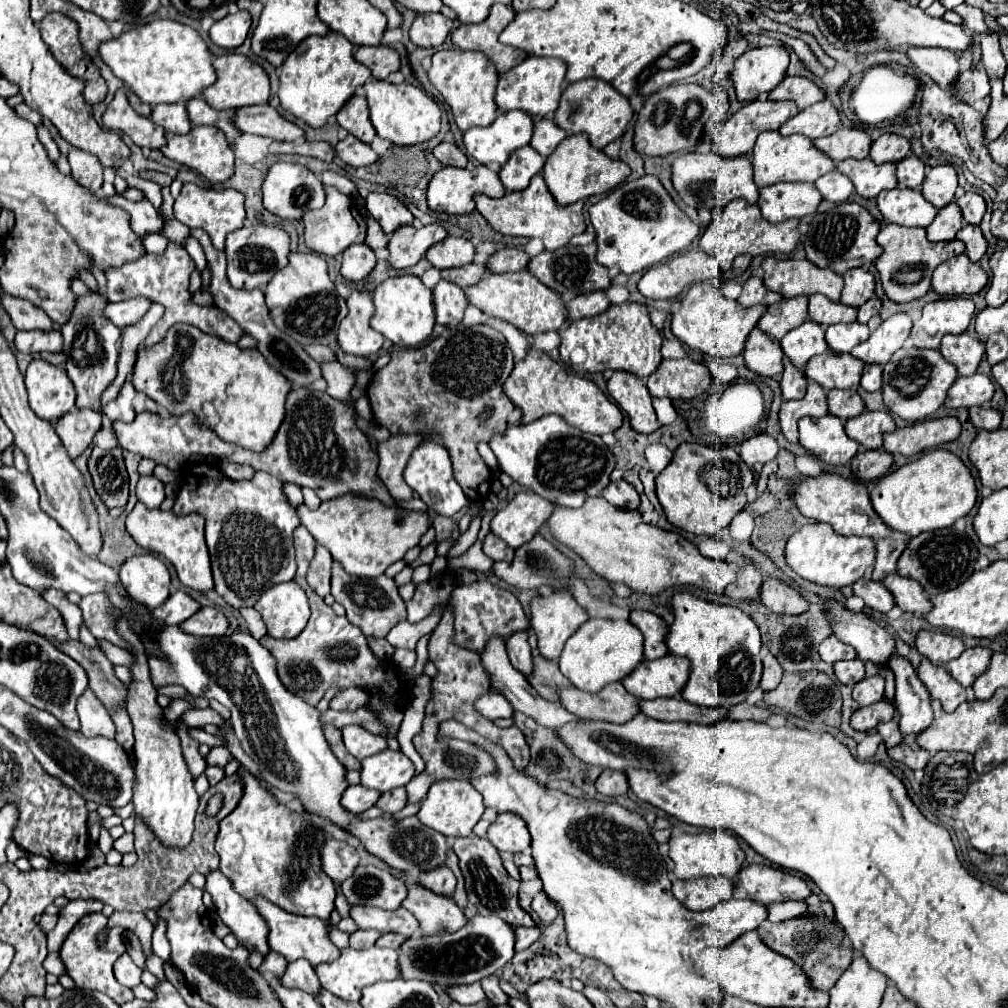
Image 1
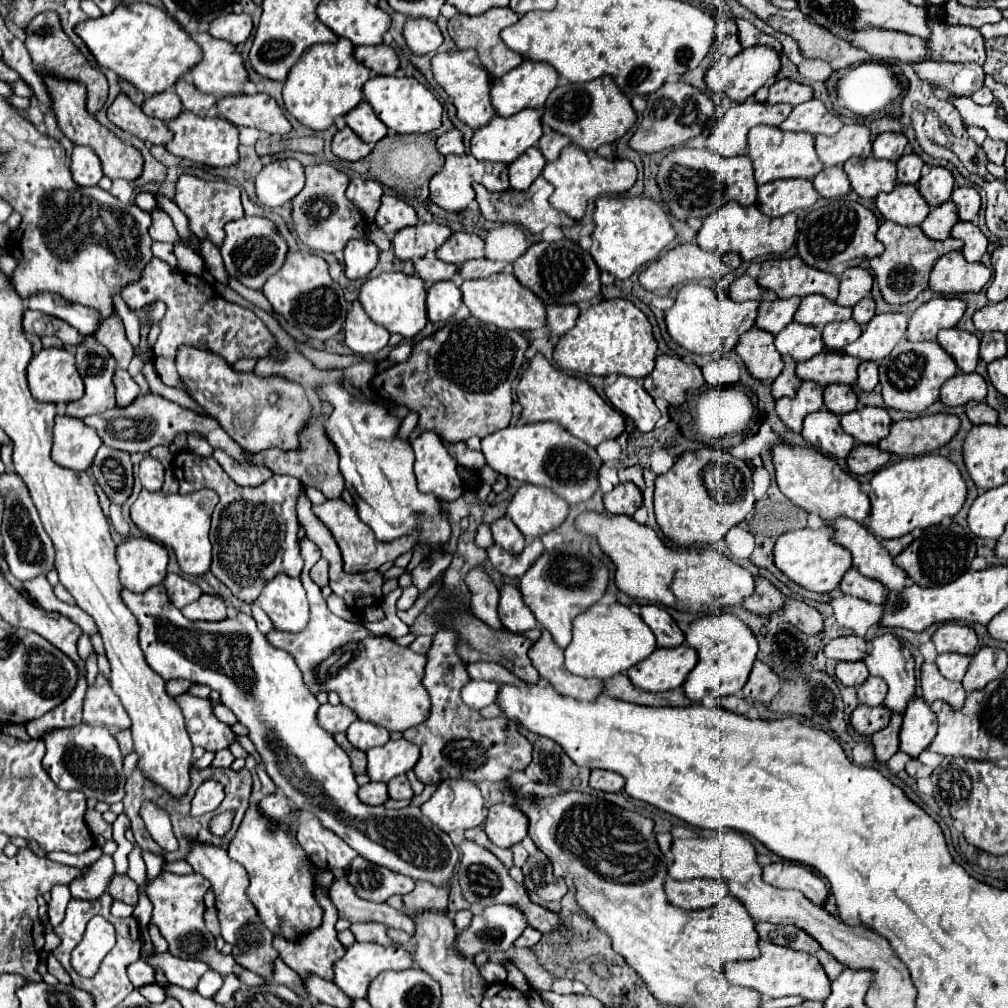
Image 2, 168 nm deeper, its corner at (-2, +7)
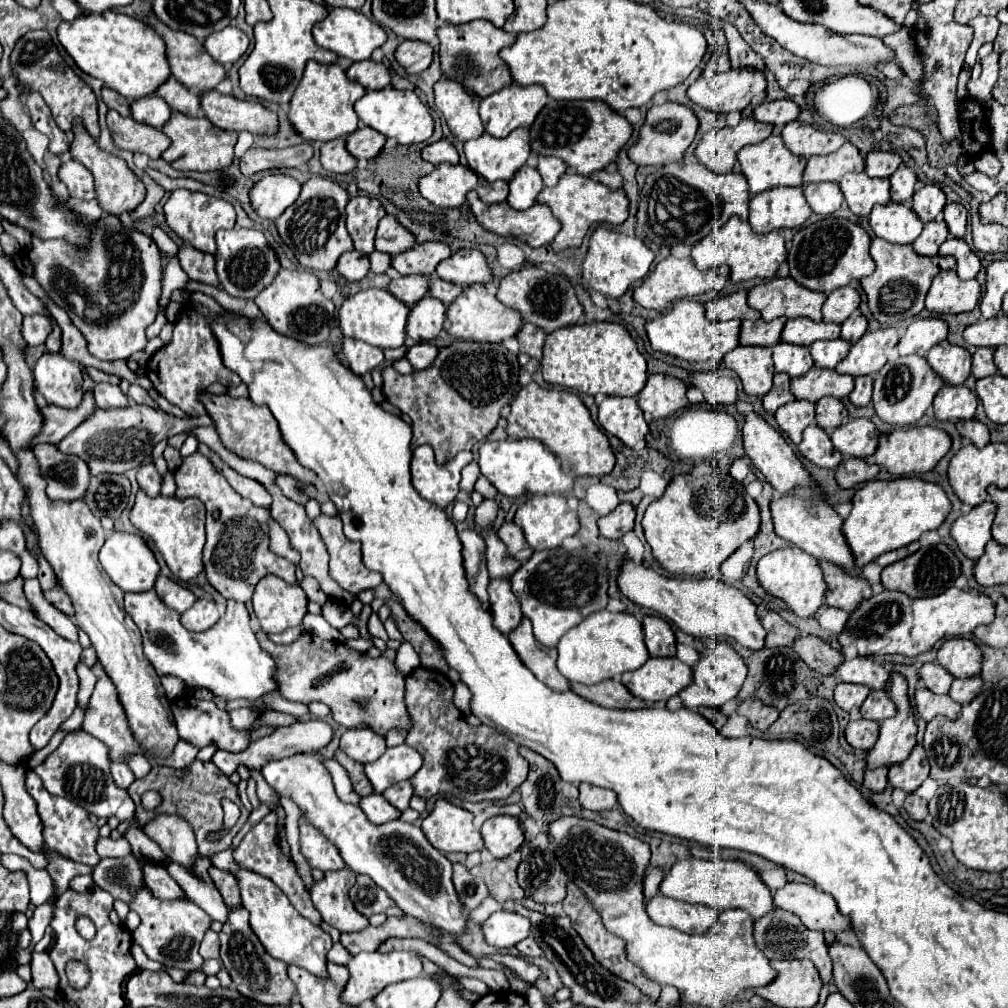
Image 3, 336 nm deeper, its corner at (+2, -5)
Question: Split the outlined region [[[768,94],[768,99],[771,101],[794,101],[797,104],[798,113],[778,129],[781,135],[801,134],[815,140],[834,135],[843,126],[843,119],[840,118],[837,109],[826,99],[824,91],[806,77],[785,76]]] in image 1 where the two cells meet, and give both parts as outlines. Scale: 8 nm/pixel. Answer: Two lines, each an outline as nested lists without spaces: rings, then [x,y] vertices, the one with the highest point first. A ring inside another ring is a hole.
[[[785,76],[768,94],[771,101],[794,101],[798,110],[806,109],[826,98],[824,91],[813,81],[798,76]]]
[[[825,98],[806,109],[798,110],[795,116],[780,126],[778,133],[784,136],[801,134],[815,140],[834,135],[841,126],[843,119],[840,118],[837,109]]]

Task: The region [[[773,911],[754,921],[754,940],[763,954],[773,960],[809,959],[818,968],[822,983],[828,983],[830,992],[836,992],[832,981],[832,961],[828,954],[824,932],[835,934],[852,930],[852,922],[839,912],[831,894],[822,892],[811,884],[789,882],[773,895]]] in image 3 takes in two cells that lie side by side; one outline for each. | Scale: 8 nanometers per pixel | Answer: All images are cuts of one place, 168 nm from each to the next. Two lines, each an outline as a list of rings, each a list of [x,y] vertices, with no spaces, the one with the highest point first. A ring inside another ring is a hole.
[[[789,882],[773,895],[774,907],[792,912],[811,931],[834,932],[852,930],[852,922],[839,912],[831,894],[811,884]]]
[[[773,907],[773,911],[765,914],[760,920],[754,921],[754,940],[763,954],[773,960],[809,959],[818,968],[822,983],[828,983],[830,992],[836,992],[832,981],[832,961],[828,954],[823,932],[811,931],[801,923],[801,920],[792,912]]]

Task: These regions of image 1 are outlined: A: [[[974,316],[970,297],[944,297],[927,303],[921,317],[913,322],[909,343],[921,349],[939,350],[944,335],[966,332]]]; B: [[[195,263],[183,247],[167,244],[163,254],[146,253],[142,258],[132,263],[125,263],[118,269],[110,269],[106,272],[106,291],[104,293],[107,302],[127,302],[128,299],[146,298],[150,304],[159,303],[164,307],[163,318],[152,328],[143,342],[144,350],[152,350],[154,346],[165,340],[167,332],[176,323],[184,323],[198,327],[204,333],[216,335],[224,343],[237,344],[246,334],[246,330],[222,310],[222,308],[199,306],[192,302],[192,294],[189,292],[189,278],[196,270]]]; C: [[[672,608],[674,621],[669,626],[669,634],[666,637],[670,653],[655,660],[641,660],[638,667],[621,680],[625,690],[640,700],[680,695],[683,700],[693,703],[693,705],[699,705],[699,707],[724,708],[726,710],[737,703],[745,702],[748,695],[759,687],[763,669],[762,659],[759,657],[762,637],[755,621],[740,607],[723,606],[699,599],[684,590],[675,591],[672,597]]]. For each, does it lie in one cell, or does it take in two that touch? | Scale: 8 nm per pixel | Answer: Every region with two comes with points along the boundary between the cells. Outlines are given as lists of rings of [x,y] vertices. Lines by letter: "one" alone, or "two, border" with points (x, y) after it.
A: one
B: one
C: two, border (670, 652), (684, 656), (690, 662), (688, 678), (680, 694)

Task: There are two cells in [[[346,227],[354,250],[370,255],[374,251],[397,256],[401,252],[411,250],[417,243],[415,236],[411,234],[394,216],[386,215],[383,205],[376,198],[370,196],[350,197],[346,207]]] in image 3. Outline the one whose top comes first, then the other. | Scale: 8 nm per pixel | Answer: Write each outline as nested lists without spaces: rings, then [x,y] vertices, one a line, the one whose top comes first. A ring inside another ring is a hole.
[[[370,196],[350,197],[346,207],[346,227],[354,250],[370,255],[375,249],[377,225],[386,211],[376,198]]]
[[[385,215],[377,225],[375,249],[390,256],[397,256],[401,252],[411,250],[417,244],[415,240],[415,236],[394,216]]]

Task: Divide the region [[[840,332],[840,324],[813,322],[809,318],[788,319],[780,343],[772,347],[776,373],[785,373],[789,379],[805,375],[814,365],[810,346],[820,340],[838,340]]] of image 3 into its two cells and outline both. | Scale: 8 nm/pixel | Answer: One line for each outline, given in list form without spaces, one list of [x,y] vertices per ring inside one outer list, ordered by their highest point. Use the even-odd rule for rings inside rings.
[[[793,318],[788,319],[783,327],[780,342],[810,347],[820,340],[838,340],[840,332],[840,324],[824,321],[813,322],[809,318]]]
[[[784,342],[772,347],[772,361],[776,373],[785,373],[789,379],[805,375],[814,365],[810,347]]]

